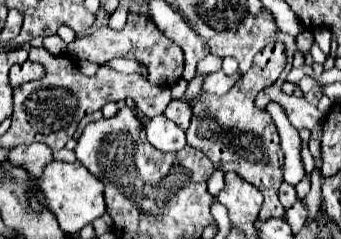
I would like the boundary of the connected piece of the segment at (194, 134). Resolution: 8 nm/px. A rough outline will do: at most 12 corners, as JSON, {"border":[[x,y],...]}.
{"border":[[270,42],[224,96],[192,106],[188,146],[282,218],[280,136],[256,94],[286,66]]}

